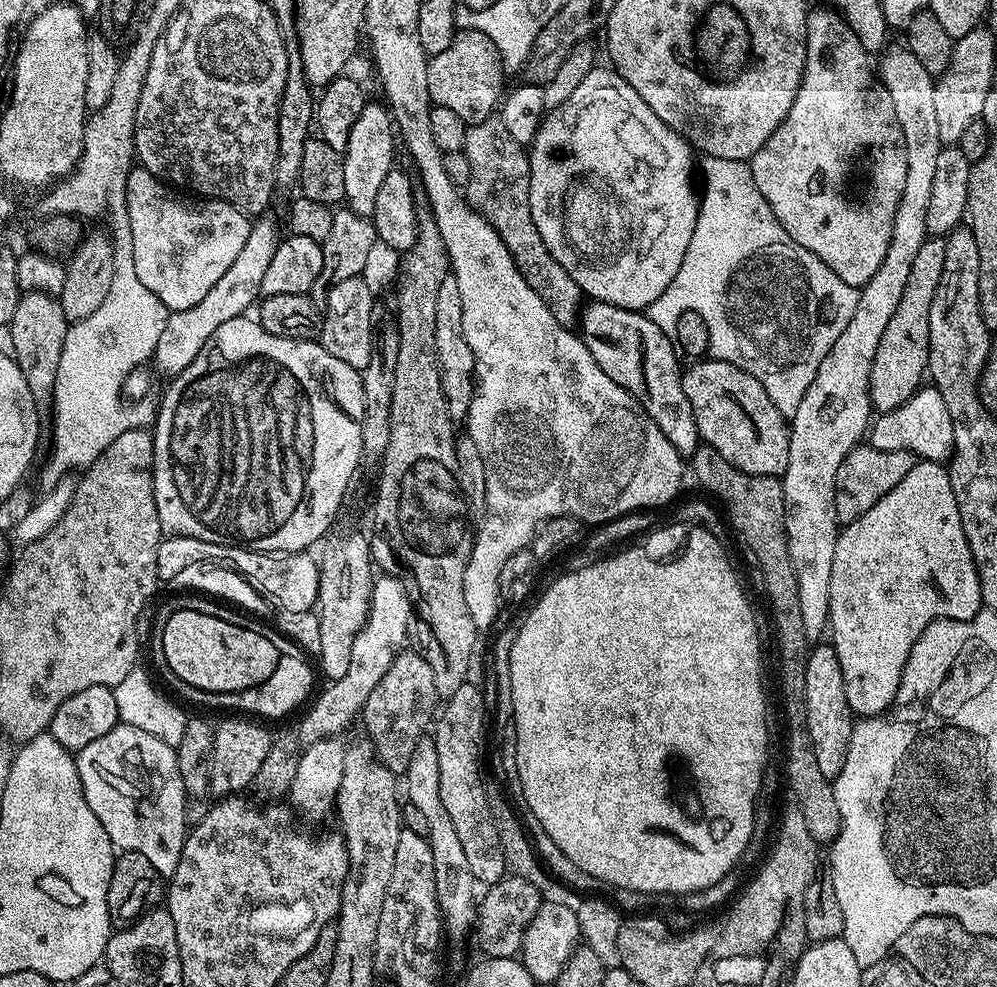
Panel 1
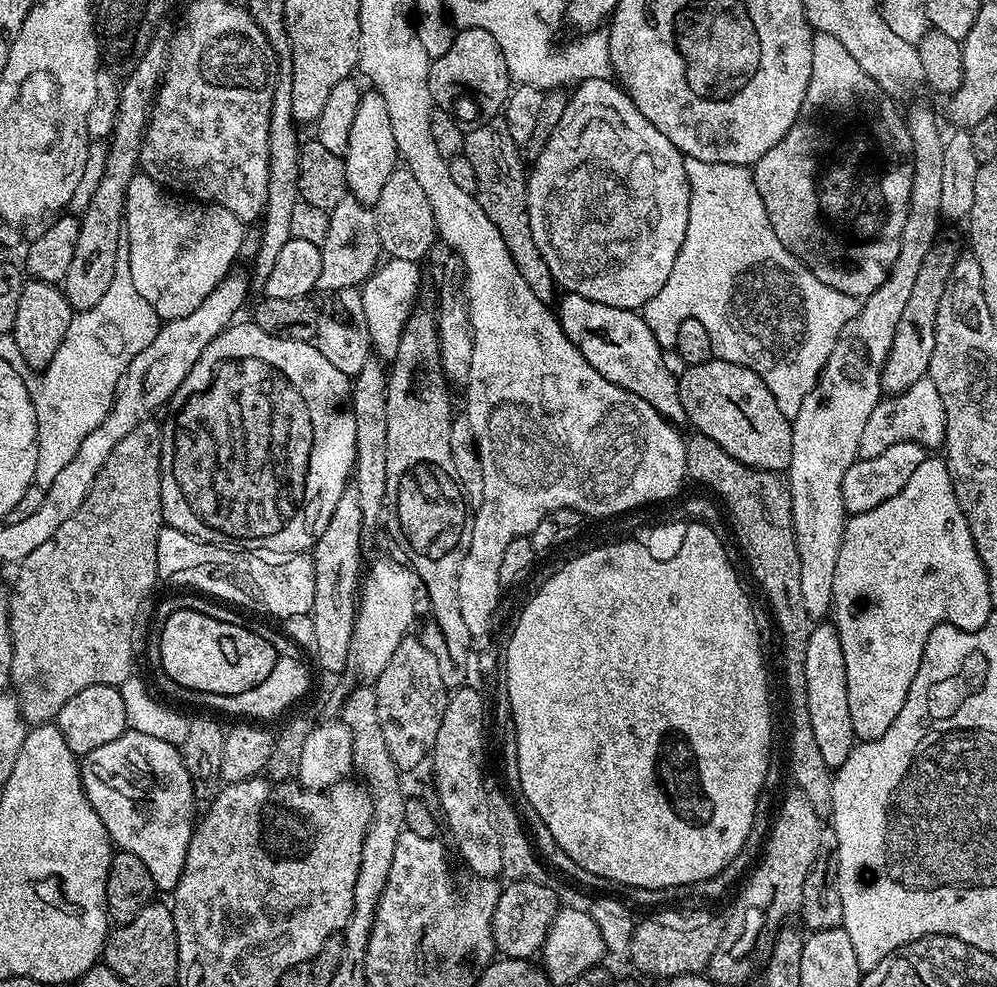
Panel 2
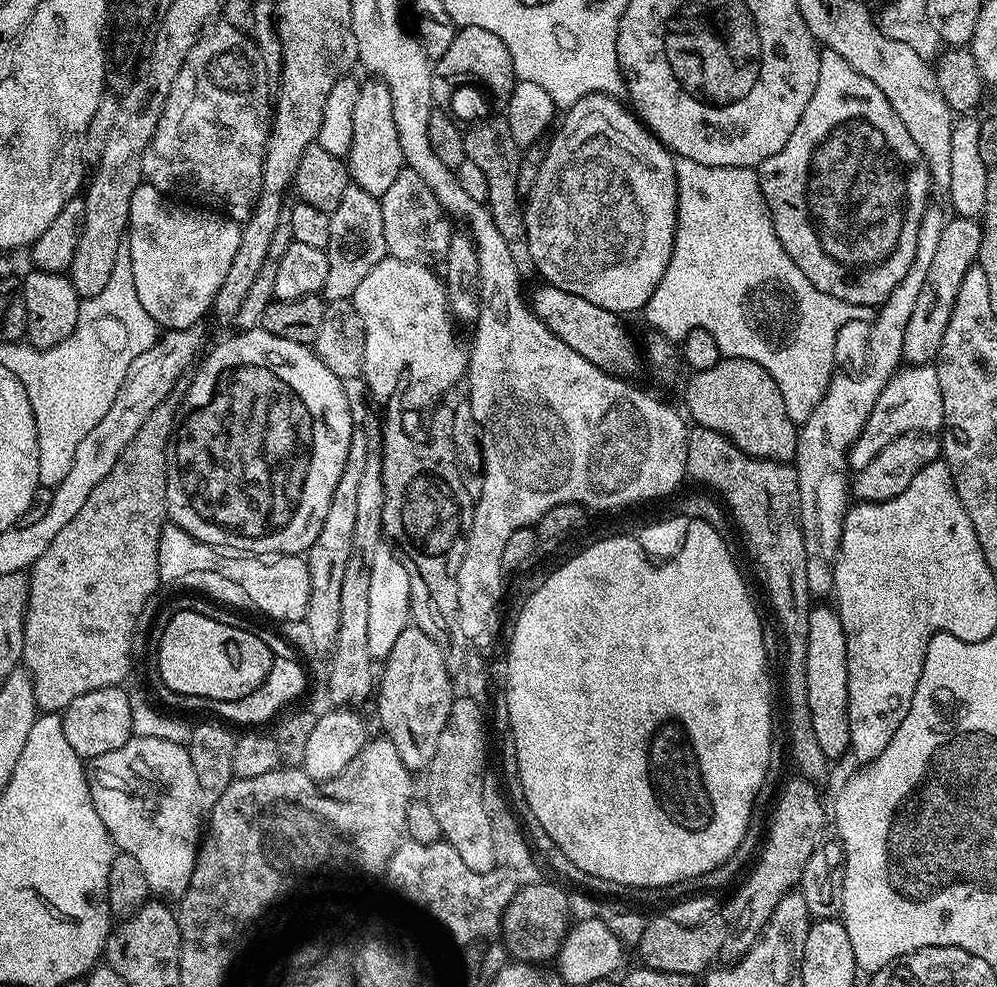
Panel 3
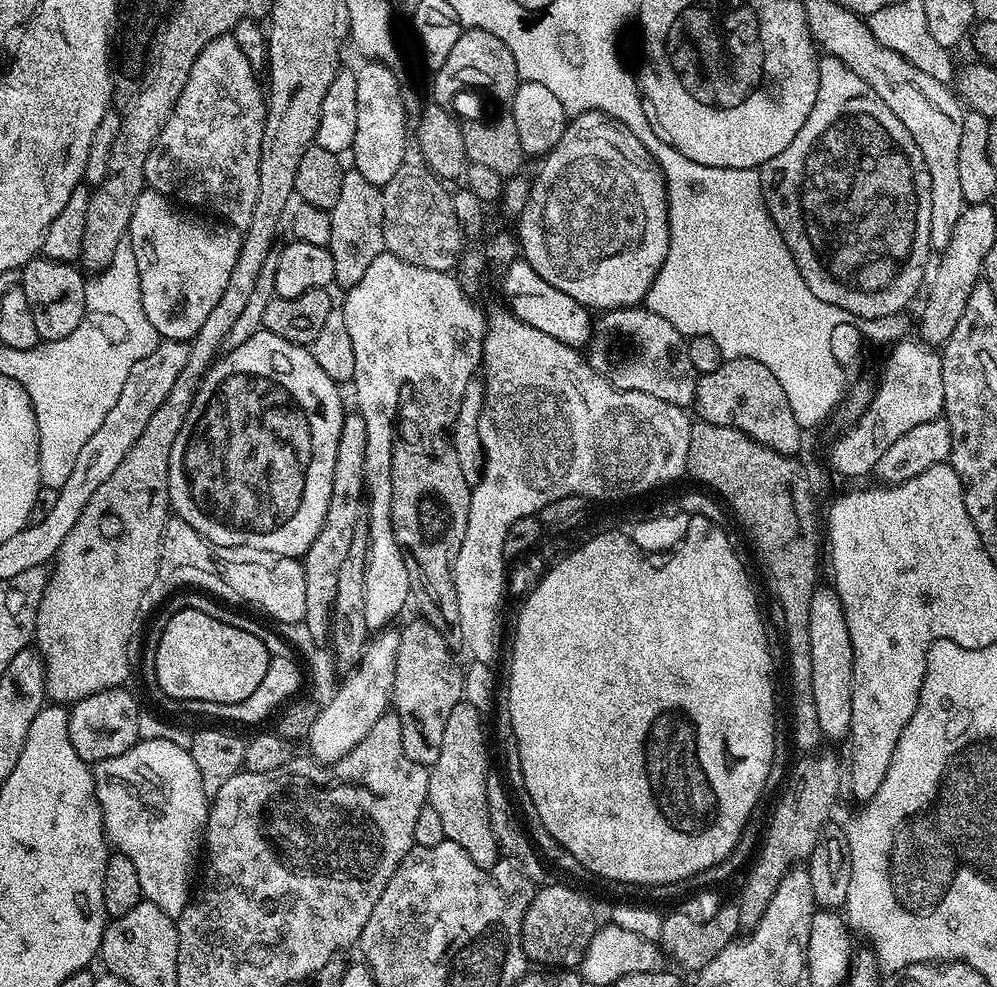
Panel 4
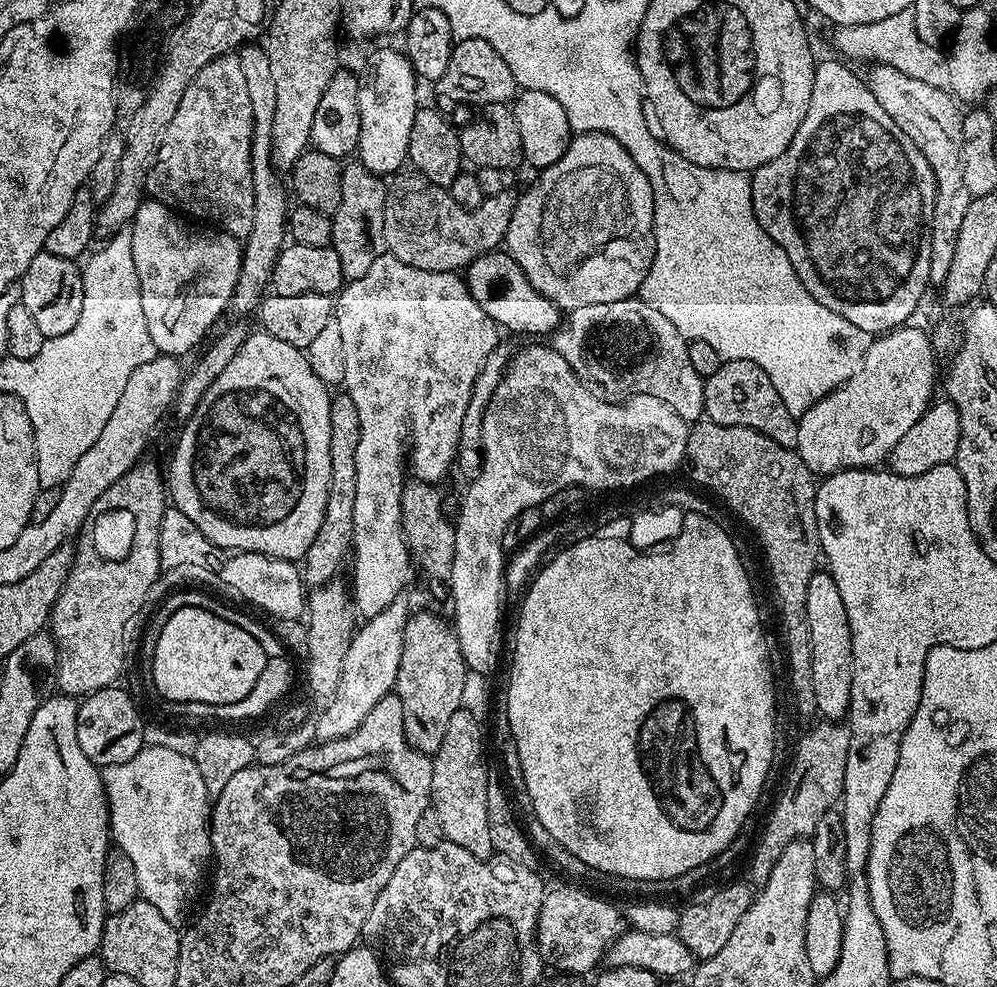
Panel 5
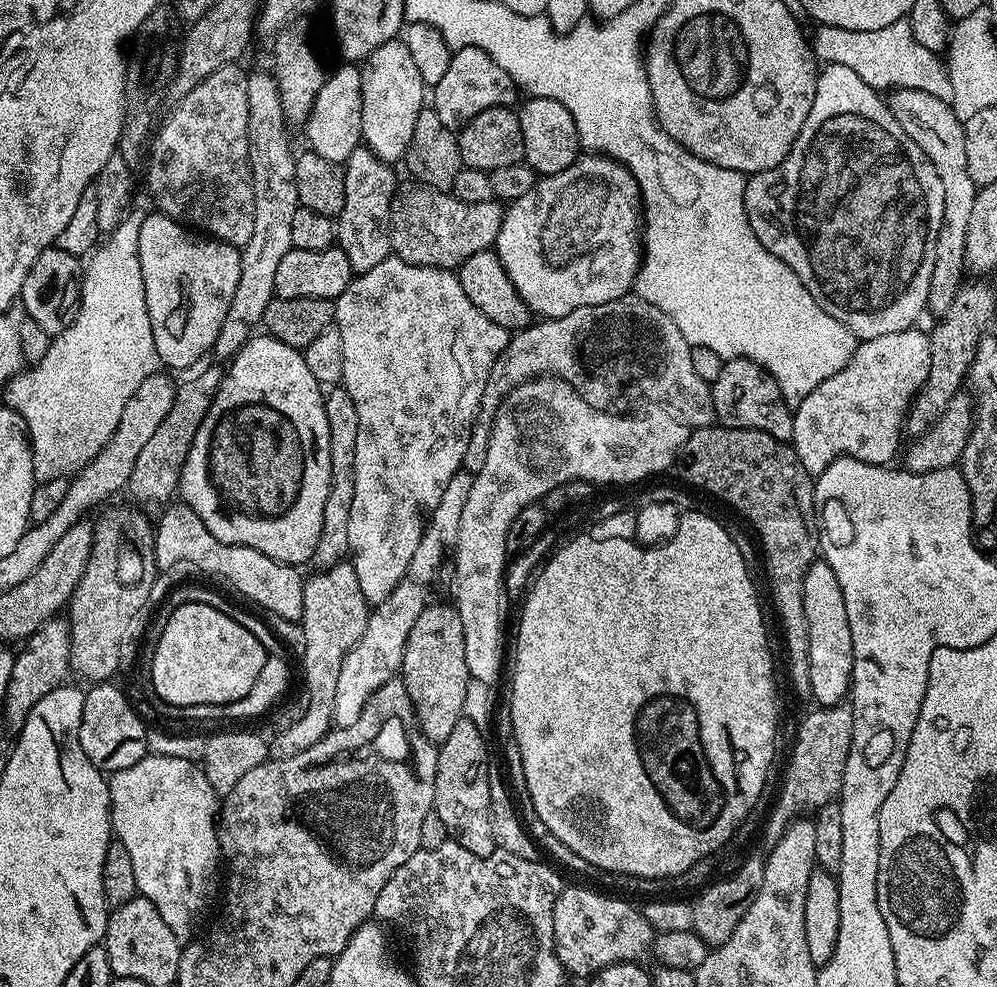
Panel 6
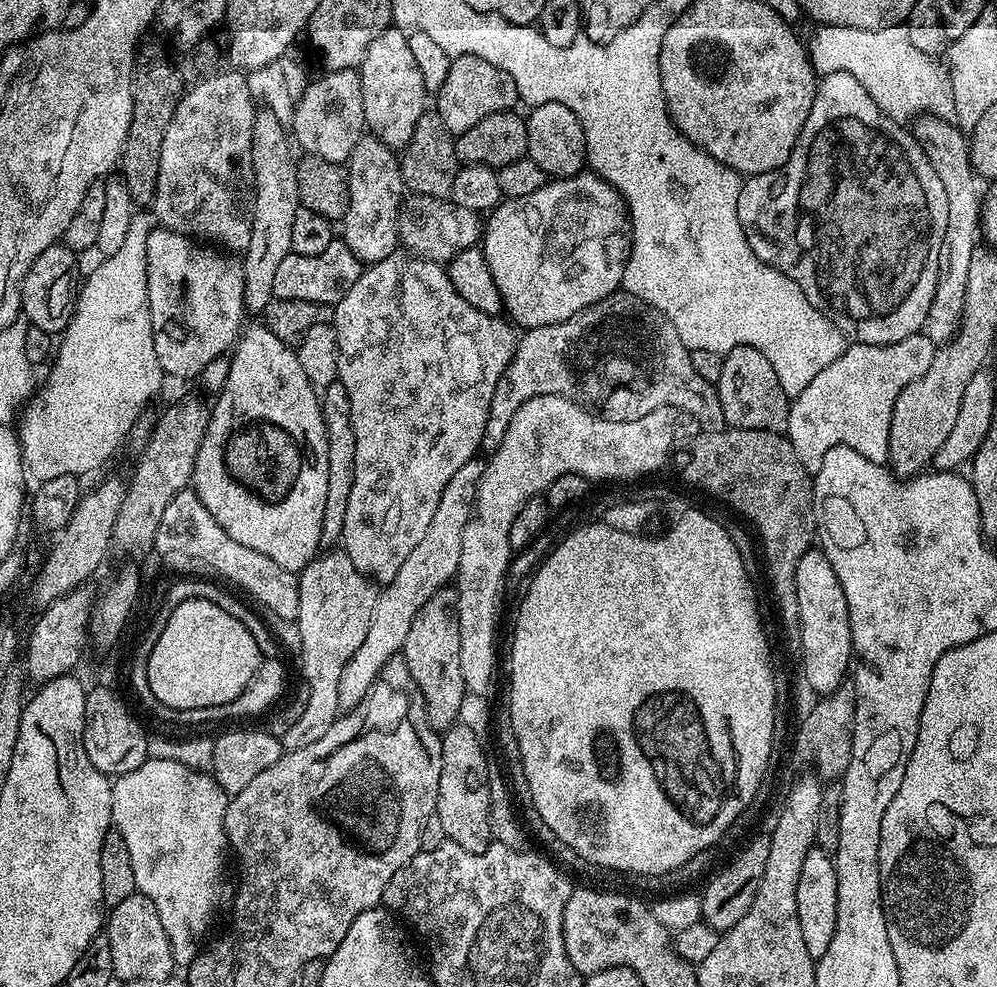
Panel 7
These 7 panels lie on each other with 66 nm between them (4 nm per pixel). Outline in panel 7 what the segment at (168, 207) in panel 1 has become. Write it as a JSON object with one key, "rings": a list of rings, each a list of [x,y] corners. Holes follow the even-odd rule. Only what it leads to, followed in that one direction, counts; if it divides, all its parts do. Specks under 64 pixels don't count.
{"rings":[[[157,226],[146,240],[146,284],[150,298],[154,354],[158,354],[160,368],[165,374],[169,377],[196,378],[214,358],[231,353],[232,340],[239,336],[240,326],[246,317],[243,266],[235,255],[225,254],[215,247],[193,240],[191,236]]]}

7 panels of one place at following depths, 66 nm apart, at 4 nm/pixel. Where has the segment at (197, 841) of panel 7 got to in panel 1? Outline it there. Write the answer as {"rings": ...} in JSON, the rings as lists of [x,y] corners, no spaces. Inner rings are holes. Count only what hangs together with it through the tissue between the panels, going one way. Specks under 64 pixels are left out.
{"rings":[[[120,722],[110,730],[110,734],[102,734],[102,738],[75,753],[74,759],[86,802],[90,810],[94,810],[98,822],[102,822],[102,830],[106,830],[112,845],[125,852],[142,854],[142,858],[147,858],[160,876],[172,877],[174,870],[178,870],[178,858],[182,858],[184,837],[190,831],[188,792],[182,786],[182,774],[178,774],[175,747],[145,730]]]}

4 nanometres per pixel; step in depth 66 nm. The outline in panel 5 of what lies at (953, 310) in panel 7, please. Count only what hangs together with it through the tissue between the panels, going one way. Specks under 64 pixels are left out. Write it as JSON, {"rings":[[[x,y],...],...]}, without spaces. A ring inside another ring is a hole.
{"rings":[[[876,64],[869,67],[866,83],[868,89],[878,98],[878,106],[894,118],[902,134],[922,150],[922,158],[930,162],[930,170],[936,183],[934,198],[934,222],[930,230],[930,278],[929,285],[943,286],[954,263],[954,246],[958,246],[958,230],[962,227],[962,217],[970,207],[972,195],[966,190],[962,178],[962,108],[951,91],[920,82],[909,74],[899,72],[888,65]]]}

